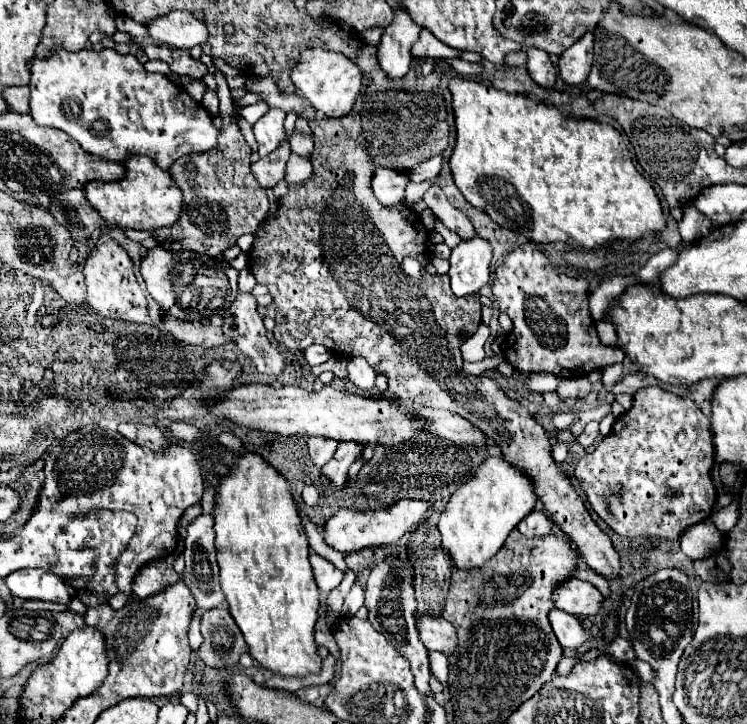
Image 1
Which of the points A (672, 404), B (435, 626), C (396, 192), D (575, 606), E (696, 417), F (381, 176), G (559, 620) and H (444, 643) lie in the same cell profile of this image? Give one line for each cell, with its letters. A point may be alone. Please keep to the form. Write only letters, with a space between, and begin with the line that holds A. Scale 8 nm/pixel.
A E
B H
C F
D
G

